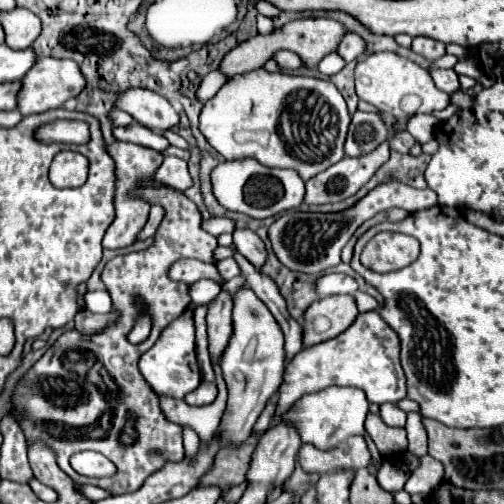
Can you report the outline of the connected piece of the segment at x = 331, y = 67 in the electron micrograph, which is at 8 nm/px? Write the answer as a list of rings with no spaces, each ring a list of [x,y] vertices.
[[[332,52],[332,54],[328,54],[328,56],[318,64],[318,70],[320,70],[322,74],[326,74],[326,76],[332,76],[332,74],[340,72],[344,66],[346,66],[344,58],[340,58],[336,52]]]

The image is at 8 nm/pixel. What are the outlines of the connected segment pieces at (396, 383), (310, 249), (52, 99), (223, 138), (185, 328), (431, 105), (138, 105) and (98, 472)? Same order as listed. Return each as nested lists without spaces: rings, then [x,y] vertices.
[[[376,310],[362,312],[352,322],[344,334],[320,342],[316,346],[304,348],[292,358],[292,364],[286,364],[284,380],[278,388],[278,410],[274,416],[280,416],[294,404],[300,396],[308,392],[322,390],[326,386],[354,386],[364,390],[368,402],[372,404],[386,404],[398,402],[406,396],[406,378],[398,360],[400,354],[400,340],[396,332],[384,324]]]
[[[390,176],[386,182],[372,188],[354,206],[350,206],[342,212],[330,212],[330,214],[298,212],[298,210],[284,212],[268,228],[268,238],[272,242],[274,254],[278,256],[278,260],[286,268],[290,268],[294,272],[304,272],[304,274],[320,274],[320,272],[340,264],[340,252],[346,246],[346,242],[352,238],[356,228],[360,228],[366,220],[370,220],[378,212],[394,208],[394,206],[404,208],[408,212],[418,212],[418,210],[432,208],[434,204],[438,204],[438,200],[436,200],[436,194],[430,188],[428,190],[418,190],[418,188],[412,188],[404,182],[400,182],[398,178]]]
[[[40,56],[36,64],[32,66],[32,72],[20,80],[20,96],[18,96],[18,110],[22,116],[46,112],[50,108],[60,108],[68,98],[78,96],[78,92],[84,88],[84,76],[80,74],[76,62],[72,60],[58,60],[58,58],[46,58]]]
[[[264,68],[226,82],[220,92],[208,100],[200,114],[200,132],[208,144],[226,160],[256,158],[264,166],[292,168],[302,180],[324,172],[344,158],[344,140],[350,124],[350,114],[342,94],[332,82],[304,76],[290,76],[284,72],[268,72]]]
[[[184,312],[178,316],[168,328],[160,334],[156,344],[144,352],[140,358],[140,374],[148,384],[154,388],[158,394],[186,394],[194,388],[200,386],[200,366],[196,360],[196,350],[194,350],[194,320],[192,312]]]
[[[376,52],[370,56],[364,56],[362,60],[358,60],[356,70],[354,70],[354,82],[356,82],[356,94],[360,100],[376,106],[378,110],[382,110],[384,114],[392,114],[392,116],[400,116],[400,112],[392,112],[392,110],[400,110],[400,102],[404,96],[418,96],[422,102],[418,106],[420,114],[430,114],[434,110],[442,110],[450,104],[448,94],[444,94],[442,90],[438,90],[428,74],[426,68],[418,66],[416,62],[398,56],[396,52]]]
[[[128,88],[128,92],[120,92],[120,100],[116,100],[116,108],[128,112],[136,122],[146,128],[170,130],[178,124],[178,112],[170,106],[170,102],[146,88]]]
[[[78,452],[70,460],[72,468],[88,478],[106,478],[116,474],[116,466],[98,452]]]

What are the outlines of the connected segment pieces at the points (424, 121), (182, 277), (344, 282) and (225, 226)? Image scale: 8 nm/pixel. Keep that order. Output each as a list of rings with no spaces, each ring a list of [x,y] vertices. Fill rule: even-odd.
[[[412,116],[408,120],[408,132],[416,138],[416,142],[426,144],[428,140],[432,140],[434,134],[434,126],[436,126],[436,118],[428,118],[428,116]]]
[[[180,259],[176,261],[170,267],[168,275],[171,280],[181,281],[187,285],[194,284],[194,282],[200,280],[200,278],[214,278],[214,280],[218,280],[220,284],[224,284],[214,264],[200,262],[200,260],[196,259]]]
[[[324,274],[320,280],[316,280],[316,292],[320,292],[320,298],[330,294],[354,294],[356,290],[356,280],[346,274]]]
[[[212,216],[208,220],[202,222],[204,224],[204,230],[212,236],[220,236],[224,232],[234,232],[236,224],[232,224],[232,220],[228,220],[228,216]]]

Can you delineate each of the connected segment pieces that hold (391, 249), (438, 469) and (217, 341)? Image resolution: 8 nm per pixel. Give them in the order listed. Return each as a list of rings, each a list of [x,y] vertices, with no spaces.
[[[378,234],[361,254],[361,263],[374,272],[406,268],[418,256],[418,240],[406,234]]]
[[[422,456],[419,466],[411,473],[404,485],[410,495],[421,491],[433,491],[444,479],[444,464],[432,456]]]
[[[220,290],[220,294],[208,304],[208,314],[206,314],[212,360],[218,360],[228,344],[228,338],[232,334],[230,316],[232,316],[232,298],[226,290]]]

